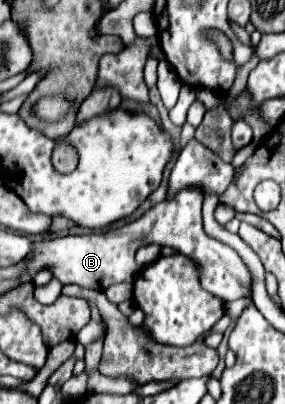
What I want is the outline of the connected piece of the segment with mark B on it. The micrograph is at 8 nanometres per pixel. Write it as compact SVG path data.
M184 187L184 191L178 191L174 197L164 199L156 203L152 209L148 209L140 219L110 229L106 233L92 233L92 235L66 235L50 241L32 243L32 251L26 261L26 269L18 275L18 285L32 283L34 275L42 269L48 269L52 277L56 277L62 285L76 283L80 287L104 291L110 285L132 281L138 273L134 255L136 249L148 243L158 243L162 247L174 247L176 251L188 255L190 259L196 259L196 265L200 267L200 285L220 297L222 301L234 301L244 297L252 297L252 273L242 261L242 257L228 247L226 243L214 241L208 237L202 229L202 197L204 191L200 187Z

